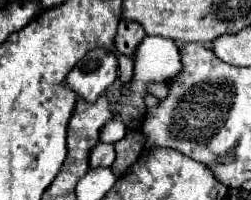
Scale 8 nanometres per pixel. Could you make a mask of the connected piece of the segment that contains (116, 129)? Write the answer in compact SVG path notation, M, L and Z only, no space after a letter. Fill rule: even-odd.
M111 119L111 121L101 129L99 139L101 139L101 141L105 141L105 143L117 143L119 139L123 139L123 137L125 137L125 131L127 131L127 127L125 127L123 123L119 123L119 121Z

